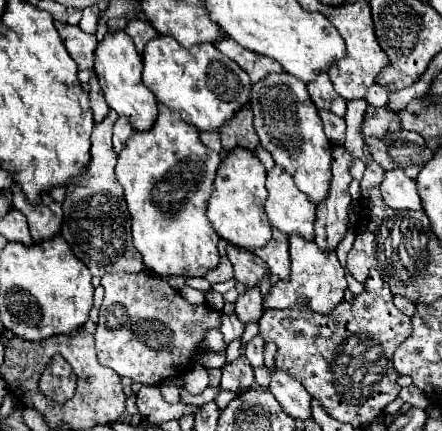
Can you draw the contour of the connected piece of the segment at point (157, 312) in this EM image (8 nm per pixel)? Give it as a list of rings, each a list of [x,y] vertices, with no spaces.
[[[144,270],[138,274],[104,274],[102,286],[106,290],[104,302],[100,306],[100,320],[96,328],[96,350],[102,366],[112,368],[120,376],[128,376],[144,386],[158,386],[164,380],[174,380],[182,374],[186,364],[196,360],[194,350],[204,340],[208,328],[220,326],[220,312],[208,306],[188,304],[178,290],[160,280],[158,276],[148,276]]]

